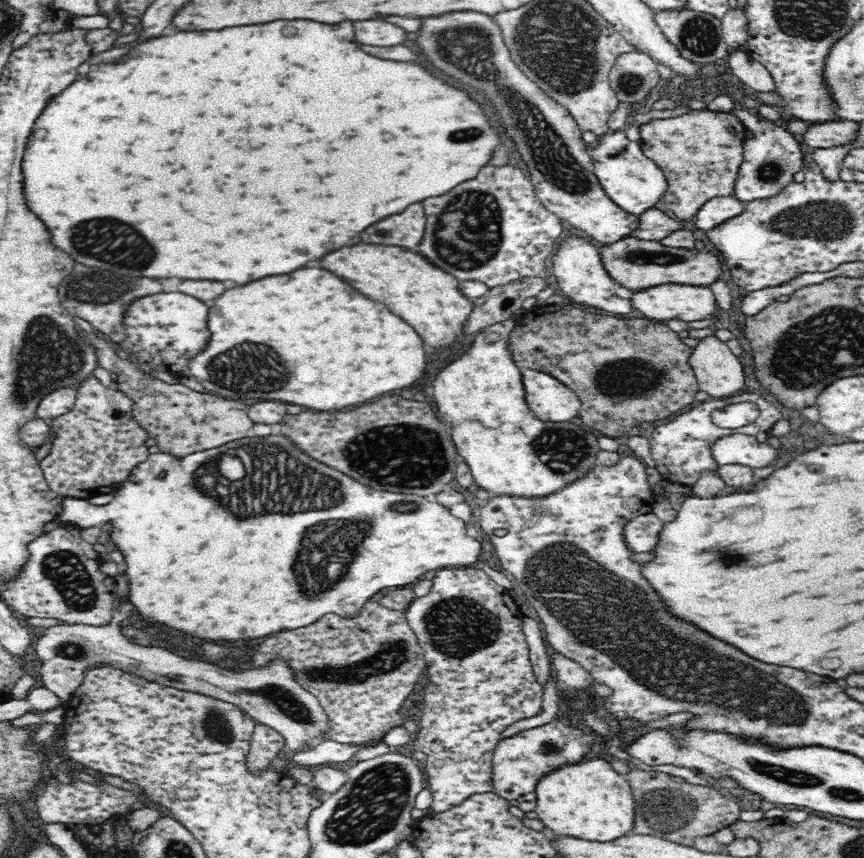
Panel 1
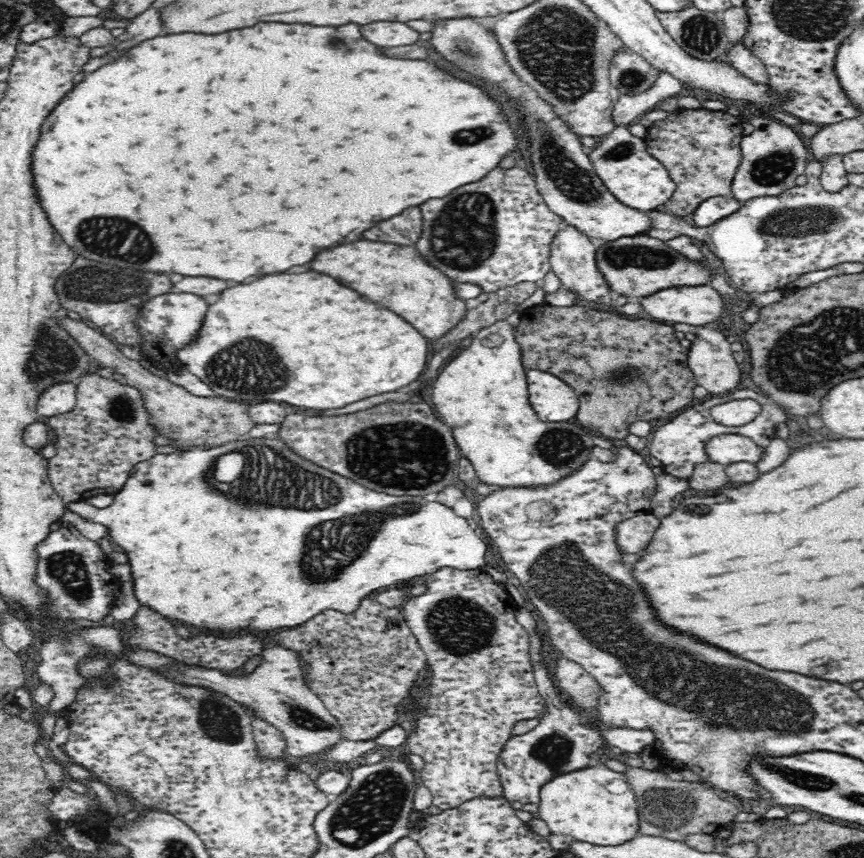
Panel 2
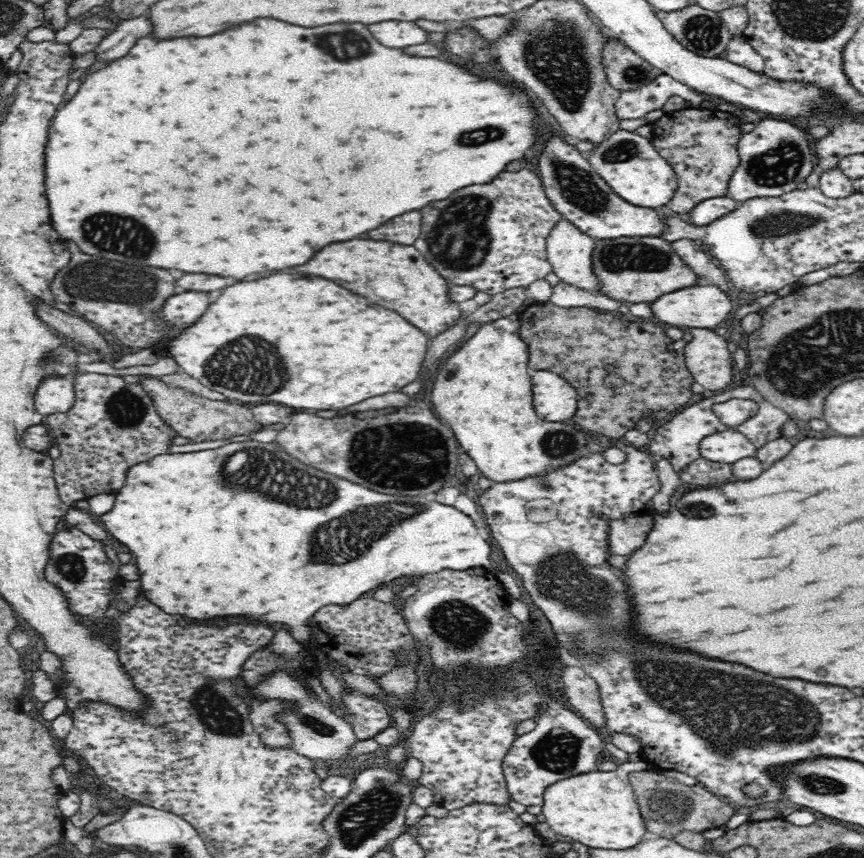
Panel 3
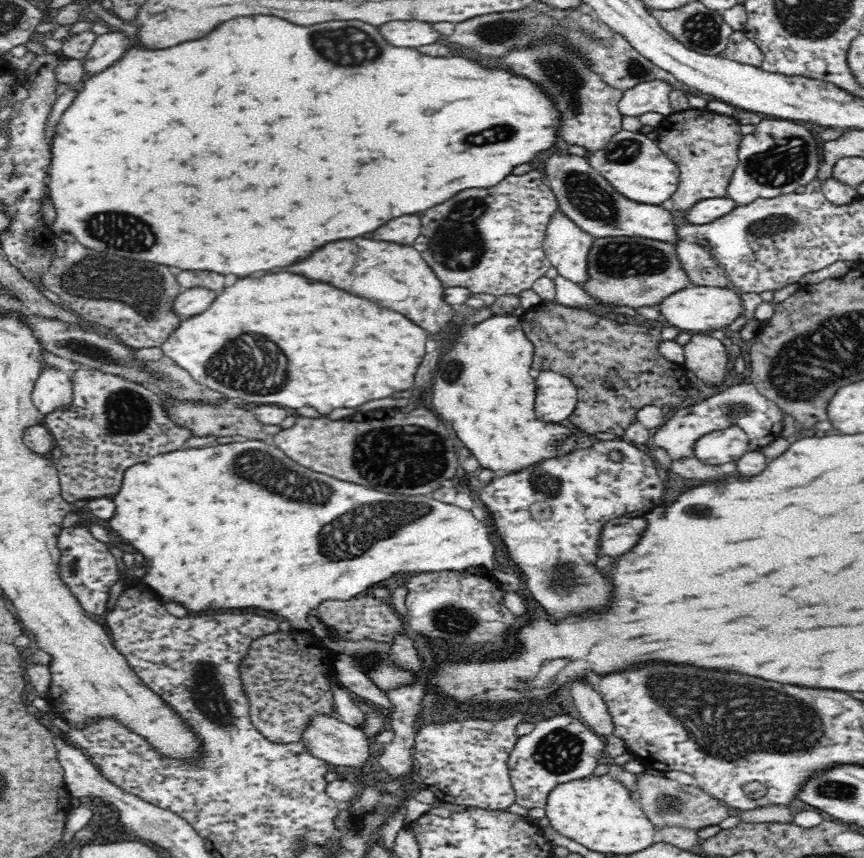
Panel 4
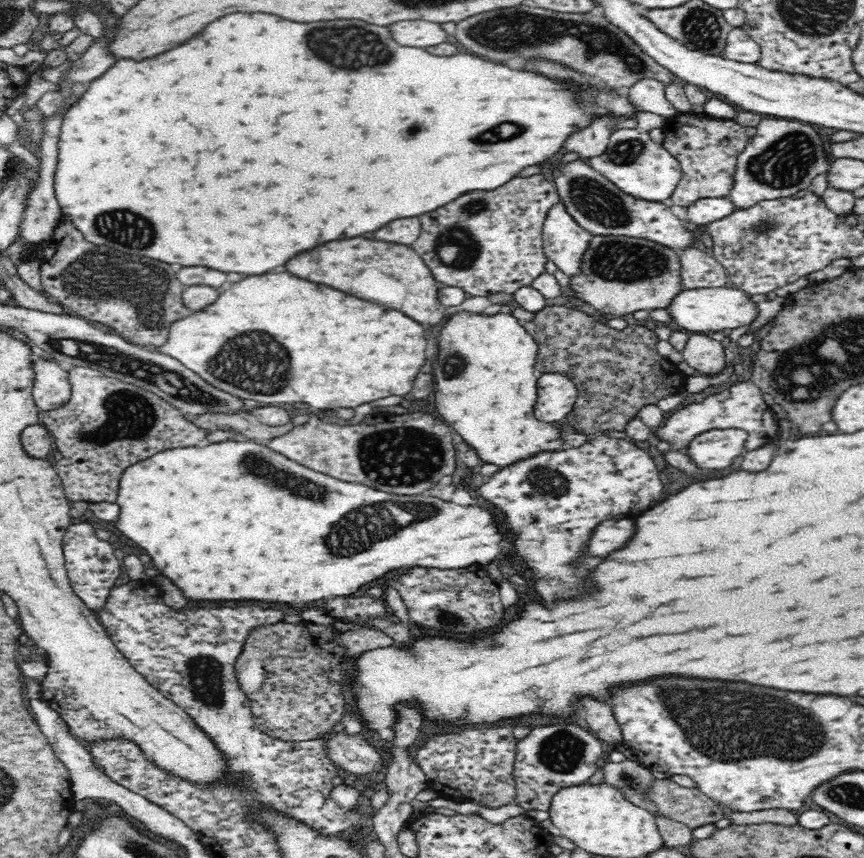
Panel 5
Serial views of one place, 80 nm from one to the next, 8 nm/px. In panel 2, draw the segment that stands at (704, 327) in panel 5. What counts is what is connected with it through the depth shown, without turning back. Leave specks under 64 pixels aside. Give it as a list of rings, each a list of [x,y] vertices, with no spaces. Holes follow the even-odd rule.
[[[710,284],[668,288],[668,290],[656,292],[654,296],[638,299],[635,302],[642,305],[645,317],[674,326],[681,324],[706,326],[706,324],[717,322],[724,315],[722,312],[726,310],[722,294],[714,290]]]

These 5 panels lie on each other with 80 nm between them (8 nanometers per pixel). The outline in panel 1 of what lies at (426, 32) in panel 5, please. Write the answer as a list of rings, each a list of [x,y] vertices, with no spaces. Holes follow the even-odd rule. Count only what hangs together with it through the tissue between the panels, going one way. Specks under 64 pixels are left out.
[[[370,20],[370,22],[356,22],[356,36],[360,42],[377,47],[400,46],[408,40],[408,32],[392,22],[384,20]]]

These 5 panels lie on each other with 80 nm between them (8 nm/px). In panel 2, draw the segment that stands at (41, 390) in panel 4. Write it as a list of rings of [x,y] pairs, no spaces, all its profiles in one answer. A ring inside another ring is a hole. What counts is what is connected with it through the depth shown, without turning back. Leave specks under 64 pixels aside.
[[[57,382],[47,386],[37,400],[37,411],[42,417],[70,412],[77,401],[76,383]]]

